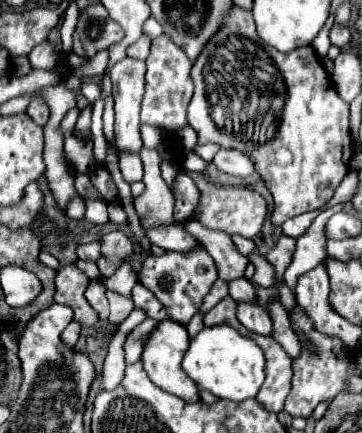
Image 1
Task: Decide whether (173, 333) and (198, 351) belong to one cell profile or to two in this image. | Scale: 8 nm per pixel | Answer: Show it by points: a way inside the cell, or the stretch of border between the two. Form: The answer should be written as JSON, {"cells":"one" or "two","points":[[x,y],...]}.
{"cells":"two","points":[[191,339],[182,361],[182,367],[186,375],[199,387],[199,390]]}

